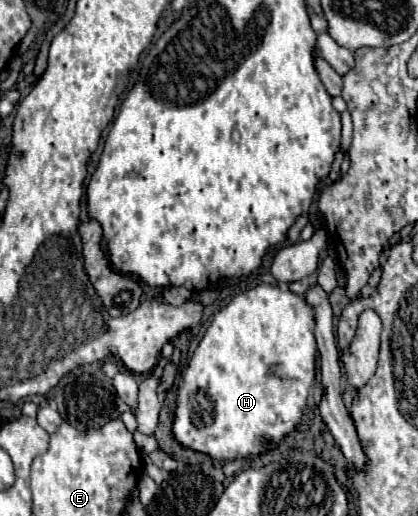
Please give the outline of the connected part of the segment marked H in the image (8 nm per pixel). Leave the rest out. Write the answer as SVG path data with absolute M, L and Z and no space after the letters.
M261 283L235 295L231 303L213 317L187 365L183 383L177 389L177 407L171 429L177 443L217 461L253 459L265 445L269 445L269 441L281 443L301 421L301 411L307 405L307 395L315 381L317 343L313 327L315 319L305 299L291 291L281 291L277 285Z

